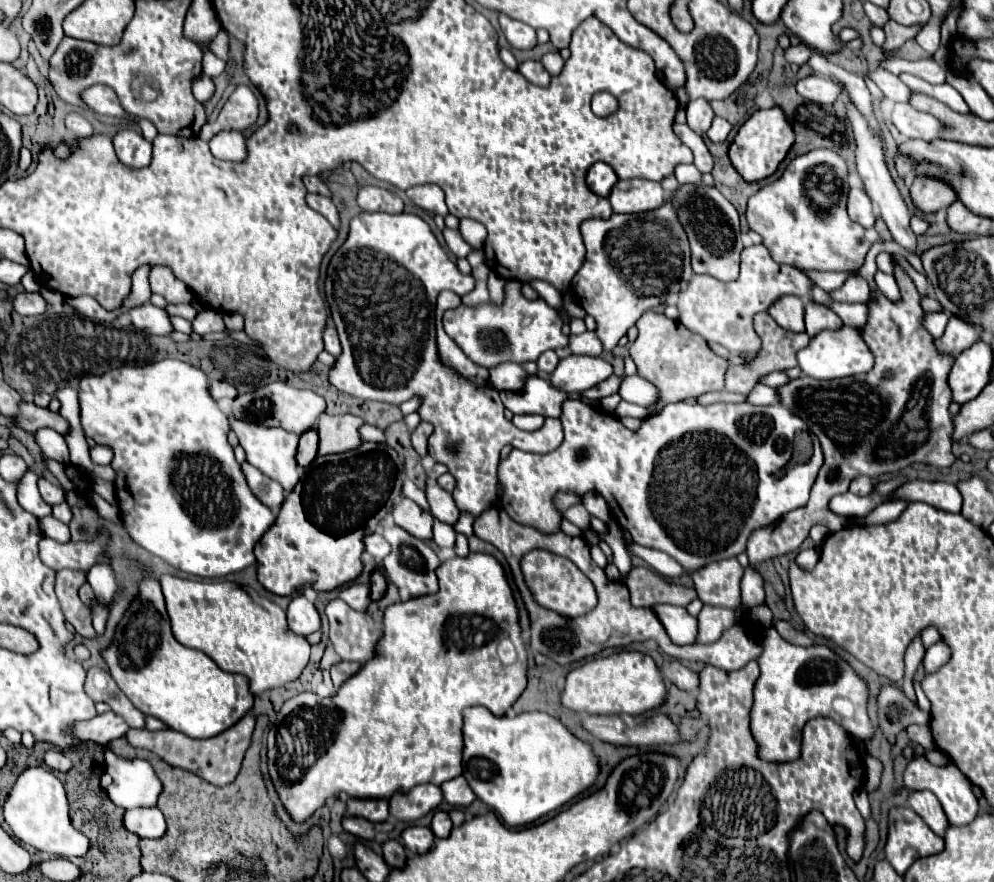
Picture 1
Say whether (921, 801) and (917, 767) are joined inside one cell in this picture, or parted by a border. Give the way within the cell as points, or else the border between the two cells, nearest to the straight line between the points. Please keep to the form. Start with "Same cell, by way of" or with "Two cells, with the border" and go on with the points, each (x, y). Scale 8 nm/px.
Two cells, with the border (913, 791), (933, 792), (936, 795), (936, 798), (938, 798), (939, 803), (942, 805), (943, 811), (946, 813), (946, 818), (948, 819), (949, 825)

